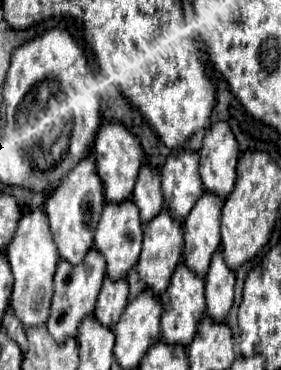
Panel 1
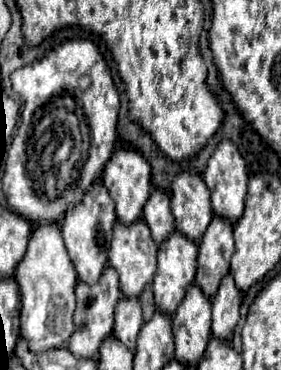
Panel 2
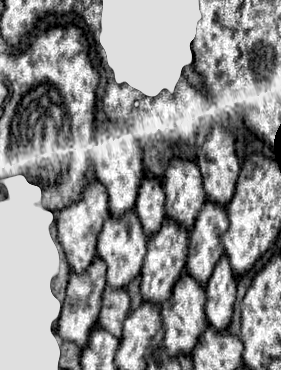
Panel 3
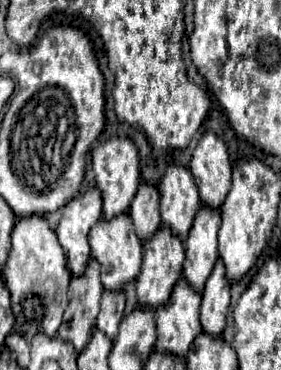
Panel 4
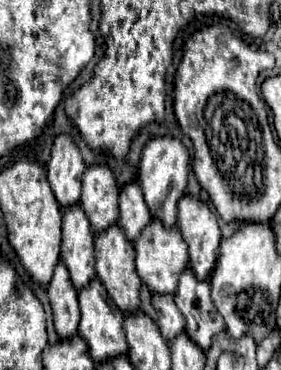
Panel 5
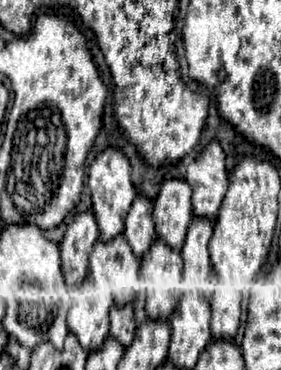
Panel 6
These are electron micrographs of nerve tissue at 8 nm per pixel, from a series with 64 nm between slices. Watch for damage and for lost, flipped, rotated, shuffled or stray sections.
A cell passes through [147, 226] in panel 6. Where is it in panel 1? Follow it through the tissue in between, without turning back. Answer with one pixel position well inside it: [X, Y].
[148, 196]

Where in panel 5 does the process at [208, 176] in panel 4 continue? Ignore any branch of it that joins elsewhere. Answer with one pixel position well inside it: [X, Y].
[65, 167]

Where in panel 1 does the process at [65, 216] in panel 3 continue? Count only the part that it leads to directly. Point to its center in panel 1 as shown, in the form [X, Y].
[74, 210]

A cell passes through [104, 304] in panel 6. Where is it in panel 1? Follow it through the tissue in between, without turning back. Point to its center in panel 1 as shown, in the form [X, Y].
[75, 289]

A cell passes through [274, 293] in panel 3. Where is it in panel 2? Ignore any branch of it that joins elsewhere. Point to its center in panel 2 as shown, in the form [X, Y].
[277, 332]

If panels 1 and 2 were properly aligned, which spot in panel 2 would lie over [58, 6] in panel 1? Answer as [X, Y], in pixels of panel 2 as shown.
[76, 18]

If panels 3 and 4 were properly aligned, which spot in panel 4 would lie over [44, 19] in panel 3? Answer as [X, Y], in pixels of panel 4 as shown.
[50, 18]

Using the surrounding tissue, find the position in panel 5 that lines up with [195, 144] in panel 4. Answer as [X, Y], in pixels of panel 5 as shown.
[81, 142]

